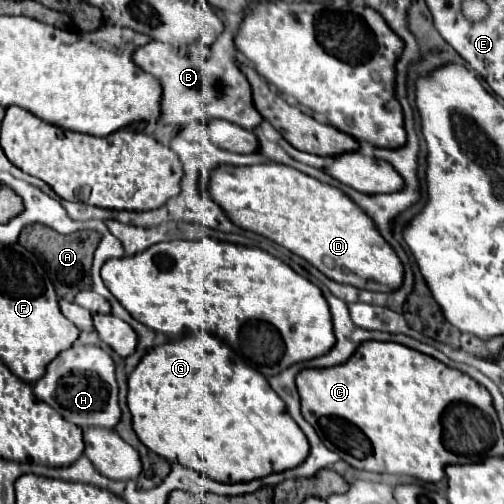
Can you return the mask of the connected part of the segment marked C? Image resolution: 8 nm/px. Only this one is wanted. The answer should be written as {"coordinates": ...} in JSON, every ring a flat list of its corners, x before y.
{"coordinates":[[362,342,346,364,332,368,304,368,296,376,296,386,302,402,302,416,314,426,322,442,330,450,336,450,342,460,358,470,408,474,424,482,438,482,448,464,466,464,470,458,466,454,454,454,442,444,440,414,446,406,452,402,466,402,482,412,484,422,498,422,496,412,492,410,492,396,484,386,470,376,444,366,436,358,424,356,402,344]]}

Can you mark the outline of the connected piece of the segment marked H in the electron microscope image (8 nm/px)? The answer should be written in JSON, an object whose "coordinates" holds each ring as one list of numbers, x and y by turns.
{"coordinates":[[74,342,68,350,62,350,46,368,44,376,32,384,34,394,50,404,58,414,62,414,68,422,90,428,114,428,120,422,120,406,118,406,118,384,114,376,114,360,98,346,86,346]]}

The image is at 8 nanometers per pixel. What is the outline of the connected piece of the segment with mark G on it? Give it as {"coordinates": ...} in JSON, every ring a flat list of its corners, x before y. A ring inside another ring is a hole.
{"coordinates":[[192,332,190,336,184,336,180,340,170,340,162,346,154,346,150,348,144,358,140,360,140,364,134,368,134,372,128,376,128,408,132,412,132,420,134,420,134,432,138,434,138,438,142,440,144,446,148,446,152,452,156,452,158,456,166,458,166,460,176,460,182,466,194,468,202,474,206,474,212,480,218,482,244,482,244,480,256,480,262,476,268,476,272,472,282,472,286,468,294,468,298,464,302,464,308,456,308,442,304,432,298,428,298,424,290,418,290,414,286,414,286,406,284,402,278,398,278,394,274,394,274,390,270,388,270,384,266,382,266,378,256,372,254,368,250,368,248,364,242,362,242,358,238,358,238,354,234,354,234,350,230,350,230,346,226,346,220,338,208,334,208,332]]}

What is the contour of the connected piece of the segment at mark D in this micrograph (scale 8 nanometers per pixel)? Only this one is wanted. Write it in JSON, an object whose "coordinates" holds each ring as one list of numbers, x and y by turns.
{"coordinates":[[278,162,256,166,220,164,214,170,210,170,210,178,206,184,202,184,202,190,224,210,230,222,288,248,290,252,302,256,322,274,326,274,332,280,338,280,340,284,352,284,374,292,390,292,396,290,402,282,402,262,392,250,392,246,380,236,370,218,342,190,330,184,322,184,320,180,292,166]]}

